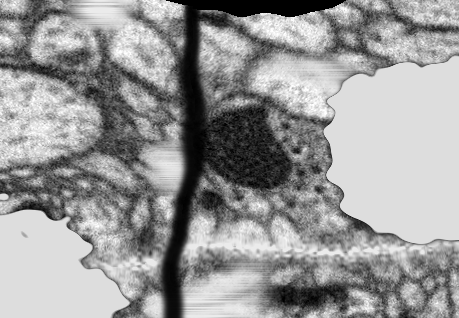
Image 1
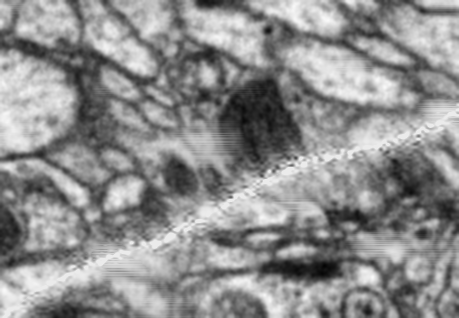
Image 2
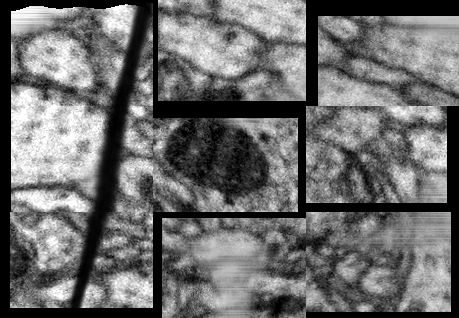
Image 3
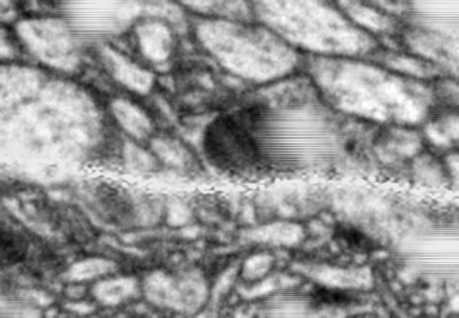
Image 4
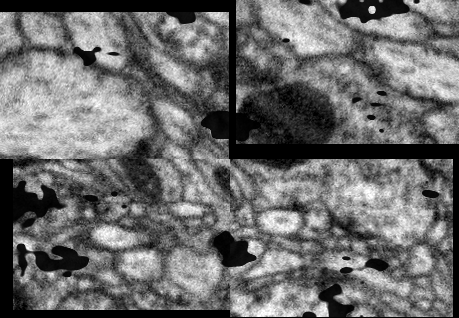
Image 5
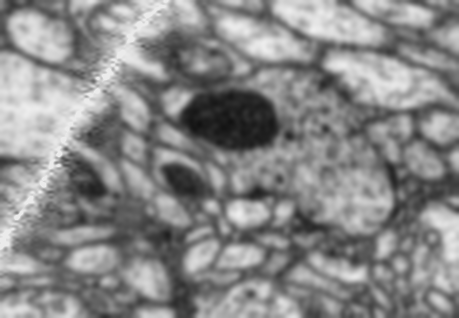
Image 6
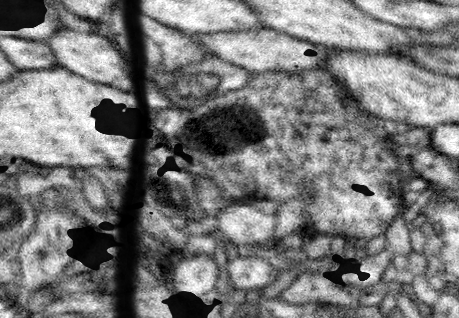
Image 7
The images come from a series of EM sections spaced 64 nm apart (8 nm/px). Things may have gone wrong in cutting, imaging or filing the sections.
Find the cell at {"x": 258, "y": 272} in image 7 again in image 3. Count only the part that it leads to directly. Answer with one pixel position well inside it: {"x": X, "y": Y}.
{"x": 205, "y": 295}

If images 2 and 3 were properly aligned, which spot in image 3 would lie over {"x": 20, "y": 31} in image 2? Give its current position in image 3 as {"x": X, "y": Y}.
{"x": 24, "y": 69}

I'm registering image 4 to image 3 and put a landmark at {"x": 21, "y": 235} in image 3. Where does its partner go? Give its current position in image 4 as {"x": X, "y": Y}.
{"x": 23, "y": 221}

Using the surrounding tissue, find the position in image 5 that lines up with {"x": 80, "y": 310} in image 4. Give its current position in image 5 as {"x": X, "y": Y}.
{"x": 97, "y": 279}

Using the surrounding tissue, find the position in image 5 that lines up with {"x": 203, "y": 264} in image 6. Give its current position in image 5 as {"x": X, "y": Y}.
{"x": 242, "y": 272}

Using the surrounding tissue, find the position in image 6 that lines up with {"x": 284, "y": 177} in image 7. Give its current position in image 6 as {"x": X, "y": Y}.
{"x": 288, "y": 175}

